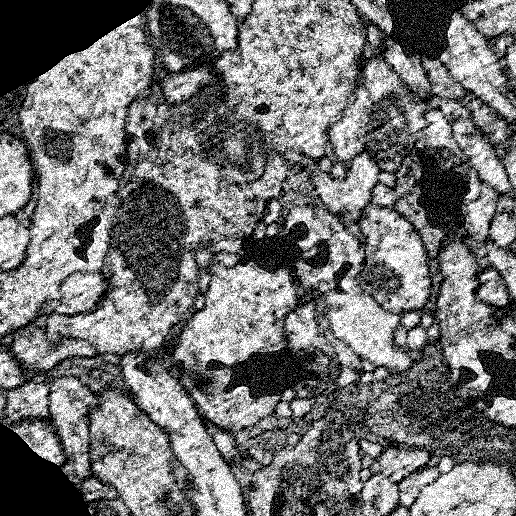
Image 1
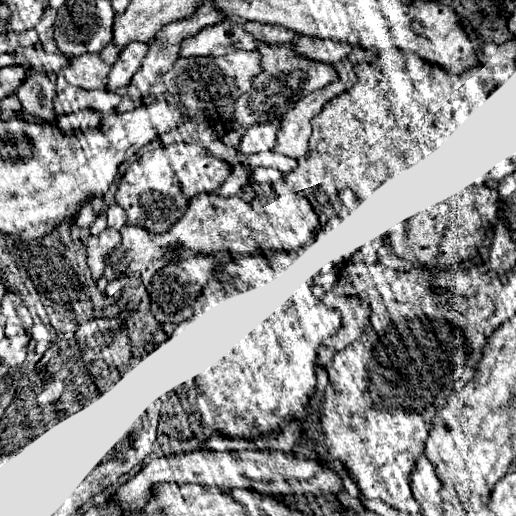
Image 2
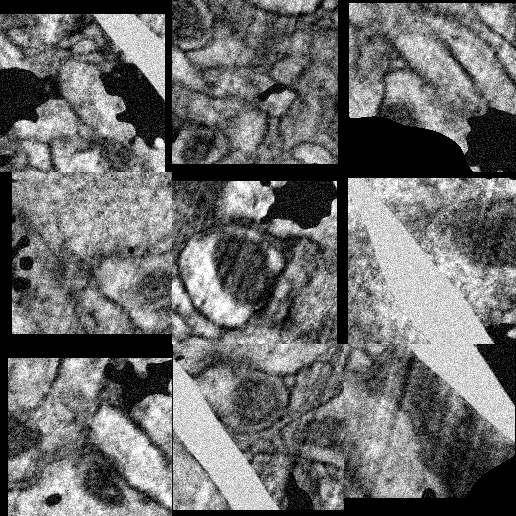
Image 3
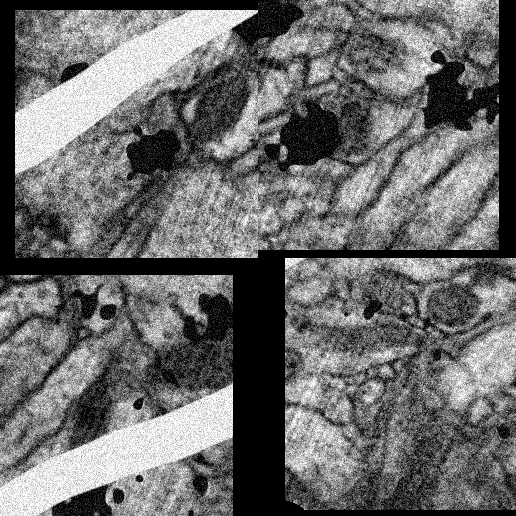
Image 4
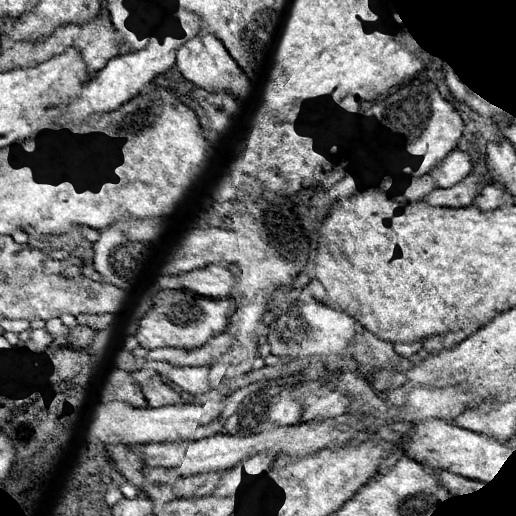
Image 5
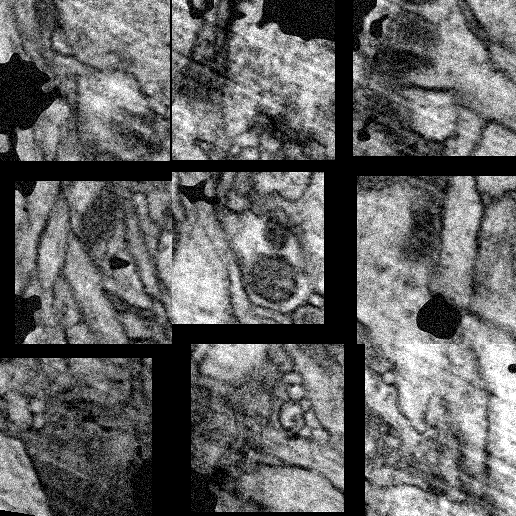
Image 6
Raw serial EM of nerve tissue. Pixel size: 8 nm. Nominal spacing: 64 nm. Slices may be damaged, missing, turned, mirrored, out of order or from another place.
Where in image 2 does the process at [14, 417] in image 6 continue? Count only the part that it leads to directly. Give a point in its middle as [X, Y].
[1, 83]

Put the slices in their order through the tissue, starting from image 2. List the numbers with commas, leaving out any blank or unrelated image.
2, 1, 3, 4, 6, 5

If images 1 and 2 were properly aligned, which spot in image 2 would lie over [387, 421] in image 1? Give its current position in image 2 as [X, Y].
[58, 308]

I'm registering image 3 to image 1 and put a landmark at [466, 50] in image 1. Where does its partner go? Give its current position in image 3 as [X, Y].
[407, 29]

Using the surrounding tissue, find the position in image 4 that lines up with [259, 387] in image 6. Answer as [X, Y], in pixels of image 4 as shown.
[412, 396]

